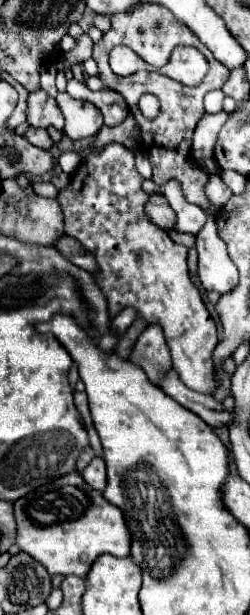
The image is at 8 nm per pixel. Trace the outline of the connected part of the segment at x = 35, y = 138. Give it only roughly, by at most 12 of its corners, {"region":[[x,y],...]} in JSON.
{"region":[[28,127],[24,137],[44,151],[50,151],[52,139],[46,129]]}

